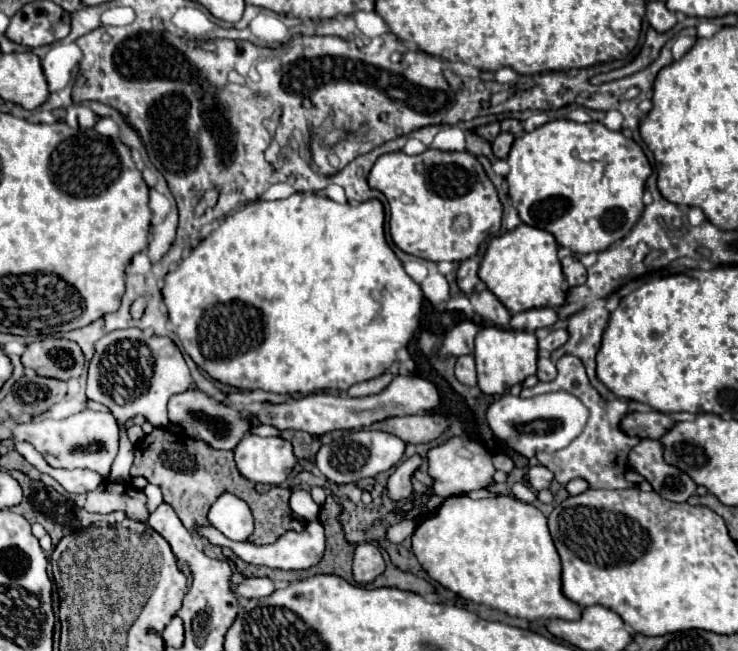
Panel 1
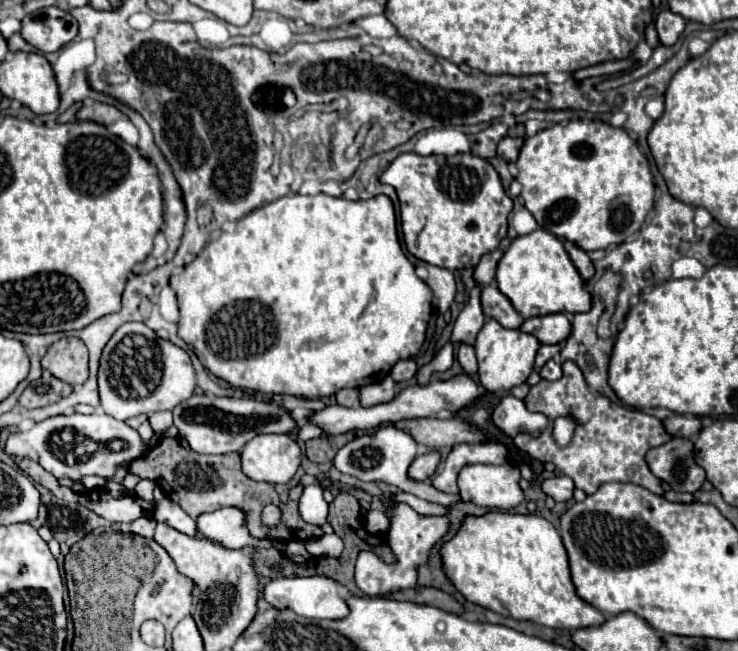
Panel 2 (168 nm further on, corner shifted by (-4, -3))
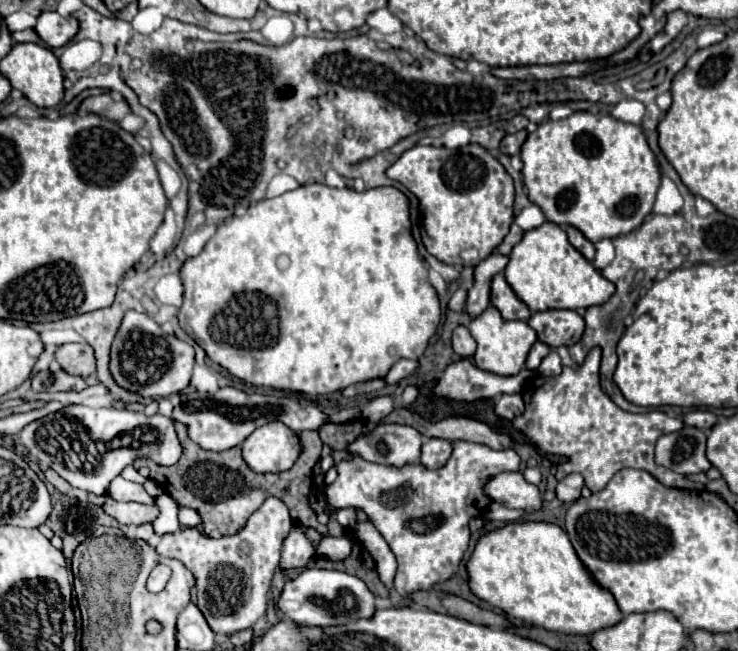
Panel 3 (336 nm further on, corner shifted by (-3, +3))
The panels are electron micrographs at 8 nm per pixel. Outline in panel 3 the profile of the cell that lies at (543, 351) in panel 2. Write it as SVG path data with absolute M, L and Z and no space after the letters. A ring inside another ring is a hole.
M536 341L534 345L532 345L532 349L530 349L530 353L528 353L528 359L526 359L526 367L528 369L538 369L538 365L540 365L540 361L546 357L550 353L550 347L546 345L546 343L542 343L542 341Z

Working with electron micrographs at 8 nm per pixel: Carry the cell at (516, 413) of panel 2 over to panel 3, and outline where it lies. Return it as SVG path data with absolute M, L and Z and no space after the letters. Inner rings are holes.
M502 395L498 401L496 401L496 415L502 417L502 419L508 419L512 421L514 417L522 415L524 413L524 401L520 395Z

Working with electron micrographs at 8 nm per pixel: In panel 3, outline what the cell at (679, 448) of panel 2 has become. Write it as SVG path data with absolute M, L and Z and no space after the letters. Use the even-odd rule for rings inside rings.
M684 427L676 433L662 435L656 443L656 463L666 469L672 469L674 473L680 473L680 475L706 473L710 469L710 463L704 457L704 453L706 453L706 433L696 427Z

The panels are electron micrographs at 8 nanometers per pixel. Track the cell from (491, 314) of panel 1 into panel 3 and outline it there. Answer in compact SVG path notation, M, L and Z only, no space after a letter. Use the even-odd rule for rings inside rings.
M498 273L492 279L490 303L500 311L500 315L504 319L510 319L510 321L526 321L530 317L530 309L516 297L516 293L506 283L506 279L504 279L502 273Z

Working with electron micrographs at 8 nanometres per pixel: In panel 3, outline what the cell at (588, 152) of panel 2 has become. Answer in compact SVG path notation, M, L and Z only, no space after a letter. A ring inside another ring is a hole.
M574 112L566 119L542 123L524 141L520 157L524 163L522 177L528 189L528 199L542 209L548 221L556 225L572 225L580 229L592 243L634 231L654 207L656 191L660 185L660 173L654 153L650 151L646 137L638 125L622 123L610 117L610 114Z

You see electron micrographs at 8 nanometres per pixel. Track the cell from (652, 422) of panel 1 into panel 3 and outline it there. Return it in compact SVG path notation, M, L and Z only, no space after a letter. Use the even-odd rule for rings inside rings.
M690 411L684 415L684 425L692 425L692 427L698 427L702 431L708 431L712 429L712 425L716 423L716 415L710 413L710 411Z

